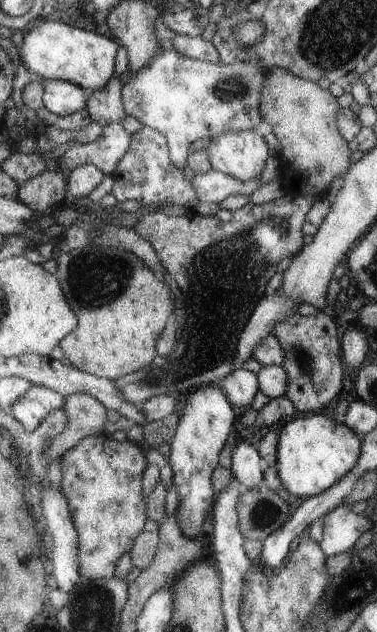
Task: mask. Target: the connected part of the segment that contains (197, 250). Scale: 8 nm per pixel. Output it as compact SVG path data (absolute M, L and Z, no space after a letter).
M284 193L279 198L260 205L248 202L231 213L228 221L218 220L216 216L197 215L196 212L187 214L186 217L170 217L158 209L144 214L133 223L131 228L152 246L165 278L176 281L178 289L188 289L182 291L186 321L184 329L180 331L180 339L177 339L170 353L162 357L156 355L146 367L117 377L113 381L121 396L137 405L162 394L183 396L206 384L218 383L232 371L231 359L237 337L254 306L263 297L268 279L276 273L276 264L283 257L294 257L307 242L307 238L300 232L300 227L305 221L304 216L310 205L312 204L305 197Z

